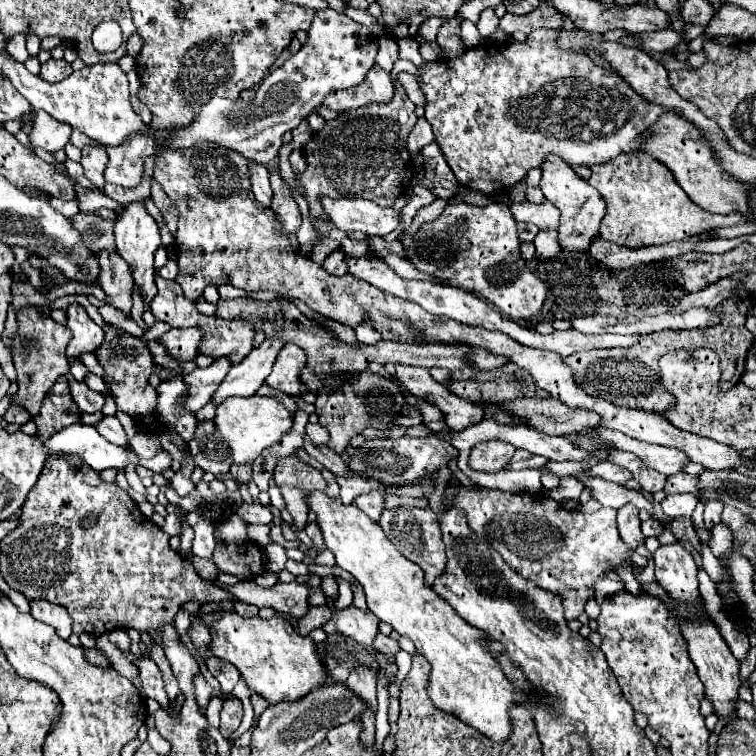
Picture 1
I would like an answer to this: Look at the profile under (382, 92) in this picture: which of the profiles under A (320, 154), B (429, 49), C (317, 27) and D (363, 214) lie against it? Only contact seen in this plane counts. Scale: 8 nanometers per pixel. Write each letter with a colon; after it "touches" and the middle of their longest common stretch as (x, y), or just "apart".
A: touches (393, 93)
B: apart
C: touches (350, 86)
D: apart

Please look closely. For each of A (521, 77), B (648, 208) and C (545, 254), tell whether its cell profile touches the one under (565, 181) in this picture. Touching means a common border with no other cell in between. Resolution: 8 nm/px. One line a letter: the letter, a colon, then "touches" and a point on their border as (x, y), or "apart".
A: touches (558, 157)
B: touches (601, 198)
C: touches (558, 243)

